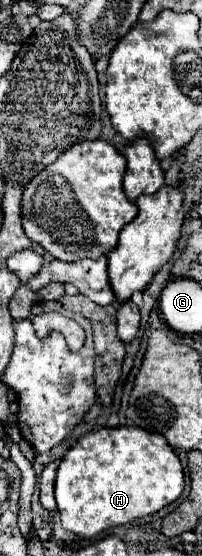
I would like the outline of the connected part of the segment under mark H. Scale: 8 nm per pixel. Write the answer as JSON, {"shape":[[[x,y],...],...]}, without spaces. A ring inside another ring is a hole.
{"shape":[[[138,426],[100,428],[84,434],[62,458],[54,484],[62,526],[82,538],[94,538],[108,528],[154,514],[172,504],[182,490],[180,458],[164,436]]]}

